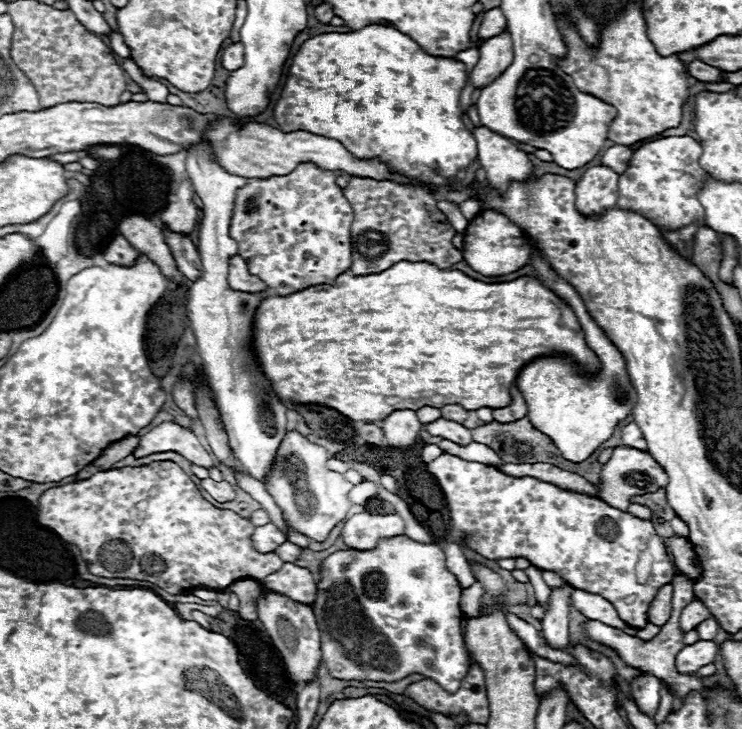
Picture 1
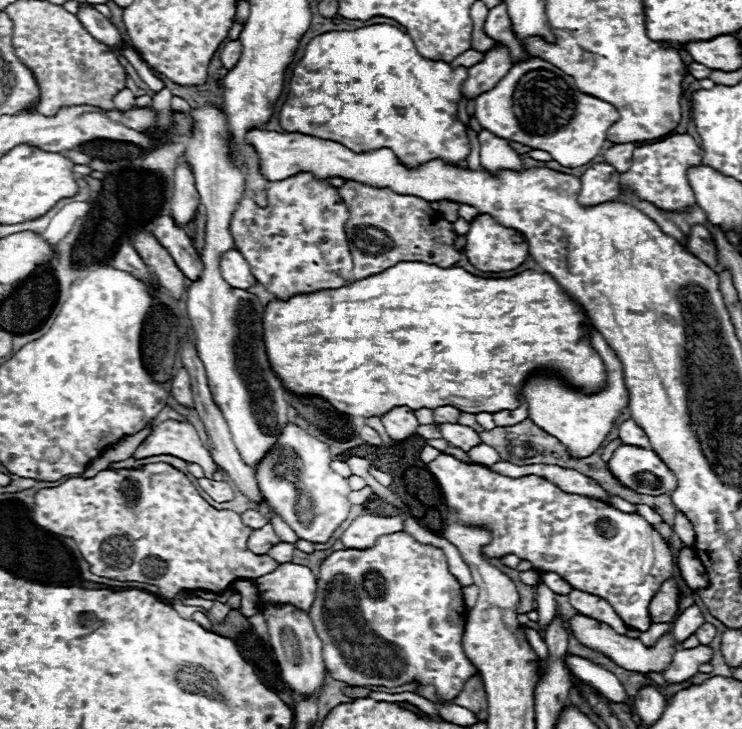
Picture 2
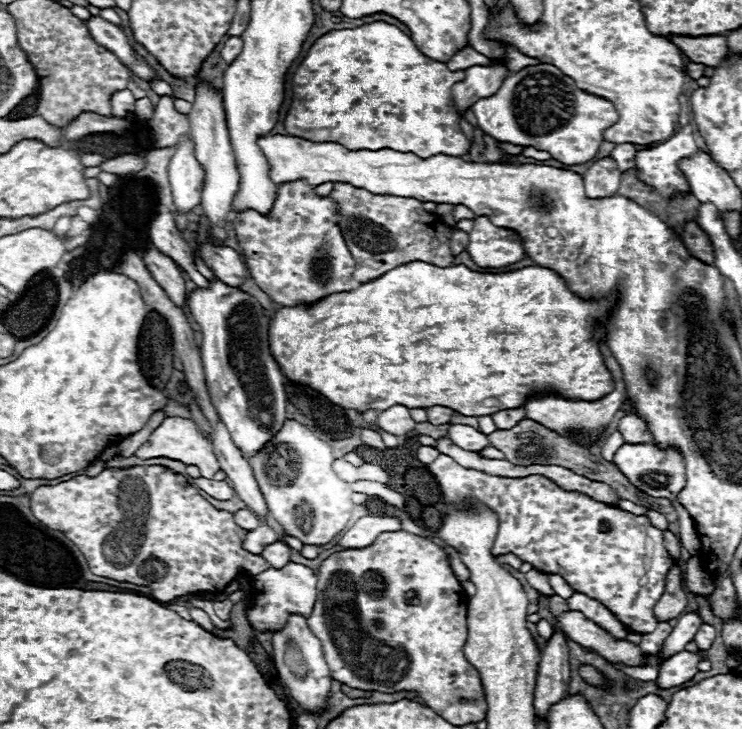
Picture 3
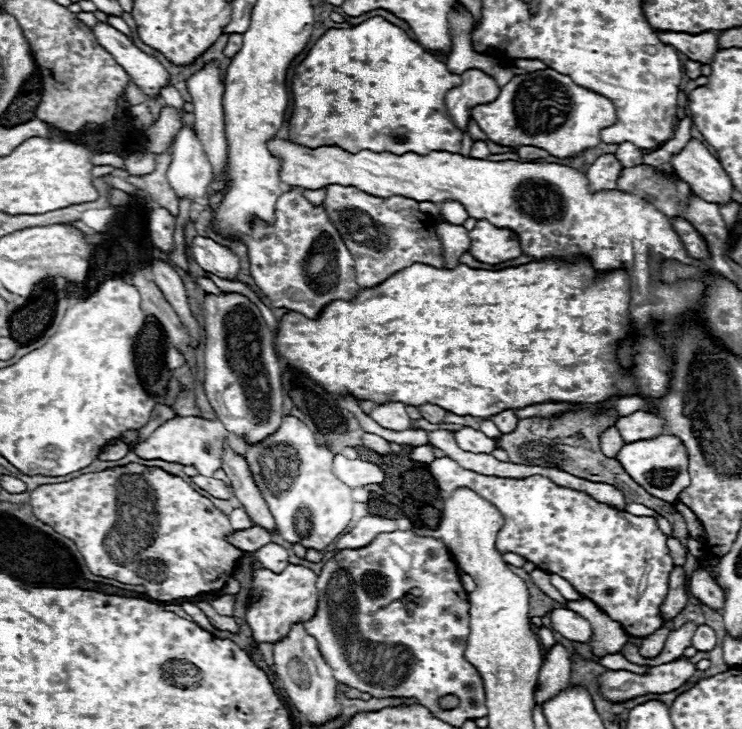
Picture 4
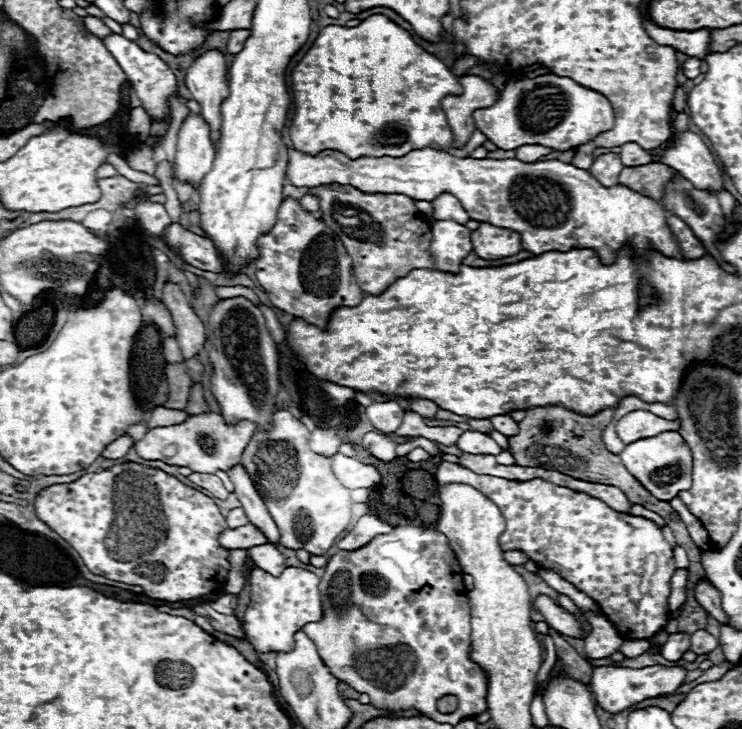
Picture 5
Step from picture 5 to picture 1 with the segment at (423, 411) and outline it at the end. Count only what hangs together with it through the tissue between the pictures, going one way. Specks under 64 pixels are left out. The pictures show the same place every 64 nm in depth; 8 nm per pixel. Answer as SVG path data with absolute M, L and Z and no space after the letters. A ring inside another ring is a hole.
M448 404L448 406L440 408L440 416L446 420L452 420L452 422L464 422L468 416L468 410L464 410L462 406L456 406L456 404Z

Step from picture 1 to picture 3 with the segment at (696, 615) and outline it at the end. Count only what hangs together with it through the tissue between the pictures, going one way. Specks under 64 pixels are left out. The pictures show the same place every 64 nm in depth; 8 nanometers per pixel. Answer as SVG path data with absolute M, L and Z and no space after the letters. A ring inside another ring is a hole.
M684 614L684 616L680 616L678 624L672 628L670 636L668 636L666 642L664 642L664 648L662 648L660 658L668 660L670 656L682 652L684 646L686 646L688 642L692 642L692 638L694 638L696 630L700 628L700 624L702 624L702 618L696 616L696 614Z

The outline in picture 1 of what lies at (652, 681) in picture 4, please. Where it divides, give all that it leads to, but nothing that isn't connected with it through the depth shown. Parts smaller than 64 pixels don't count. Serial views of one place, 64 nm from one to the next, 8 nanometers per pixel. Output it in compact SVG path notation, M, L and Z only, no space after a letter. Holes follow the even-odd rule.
M698 640L696 644L686 646L678 652L676 670L680 674L696 674L700 666L714 662L716 652L718 652L718 646L712 640Z

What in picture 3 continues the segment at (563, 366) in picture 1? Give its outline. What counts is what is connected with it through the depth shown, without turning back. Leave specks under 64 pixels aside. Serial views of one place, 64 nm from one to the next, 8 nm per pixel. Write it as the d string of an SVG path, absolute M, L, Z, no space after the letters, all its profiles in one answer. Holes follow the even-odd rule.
M600 344L600 350L602 354L606 356L606 366L608 370L612 372L612 378L614 378L614 390L610 394L606 394L604 398L596 400L596 402L586 402L586 400L564 400L560 396L554 396L554 394L548 394L548 396L536 396L536 398L530 398L524 408L526 408L526 418L534 420L534 422L540 422L544 424L546 428L552 428L556 430L558 434L564 434L564 432L586 432L590 438L596 438L604 426L612 420L614 412L618 412L622 408L622 402L628 398L626 394L626 386L624 386L624 380L622 380L622 370L618 366L618 362L614 360L610 348L606 344Z

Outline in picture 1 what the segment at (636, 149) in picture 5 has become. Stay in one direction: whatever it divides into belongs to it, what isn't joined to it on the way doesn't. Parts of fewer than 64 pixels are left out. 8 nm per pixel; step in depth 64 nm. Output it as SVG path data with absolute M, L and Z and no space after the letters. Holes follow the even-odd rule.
M616 144L616 146L608 148L608 150L602 154L602 164L608 166L608 168L612 168L614 172L622 174L622 172L628 168L630 158L632 158L632 148L630 148L630 146L620 146L620 144Z

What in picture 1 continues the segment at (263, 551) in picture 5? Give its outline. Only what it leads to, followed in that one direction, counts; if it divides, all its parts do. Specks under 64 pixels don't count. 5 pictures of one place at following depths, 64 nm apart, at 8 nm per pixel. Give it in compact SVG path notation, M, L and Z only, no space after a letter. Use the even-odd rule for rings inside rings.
M284 542L284 544L278 546L278 550L274 550L274 552L282 558L282 562L294 562L294 560L300 556L302 548L298 548L298 546L292 544L292 542Z

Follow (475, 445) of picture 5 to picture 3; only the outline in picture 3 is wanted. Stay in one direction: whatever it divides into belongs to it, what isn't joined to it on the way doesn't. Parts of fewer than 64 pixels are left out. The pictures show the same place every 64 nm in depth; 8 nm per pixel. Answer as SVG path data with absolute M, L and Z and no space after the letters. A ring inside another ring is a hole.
M452 424L452 428L448 430L448 438L462 450L470 450L470 452L480 452L490 446L486 434L464 424Z

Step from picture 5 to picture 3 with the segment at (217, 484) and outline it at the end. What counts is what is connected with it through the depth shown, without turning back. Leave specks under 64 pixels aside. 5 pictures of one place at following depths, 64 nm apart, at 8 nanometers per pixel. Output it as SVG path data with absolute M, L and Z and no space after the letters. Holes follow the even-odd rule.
M194 478L194 484L200 488L200 490L204 490L206 494L210 494L212 498L216 498L216 500L230 500L232 496L234 496L234 490L232 490L232 486L228 484L228 482L224 482L224 480L208 480L208 478Z

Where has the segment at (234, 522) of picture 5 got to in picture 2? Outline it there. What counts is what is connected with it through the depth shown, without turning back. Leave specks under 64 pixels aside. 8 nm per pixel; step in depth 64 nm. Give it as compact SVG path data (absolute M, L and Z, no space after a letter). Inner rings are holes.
M246 510L246 512L240 514L240 518L242 518L242 522L244 522L246 526L250 526L252 530L256 530L258 526L264 526L264 524L268 522L258 510Z

